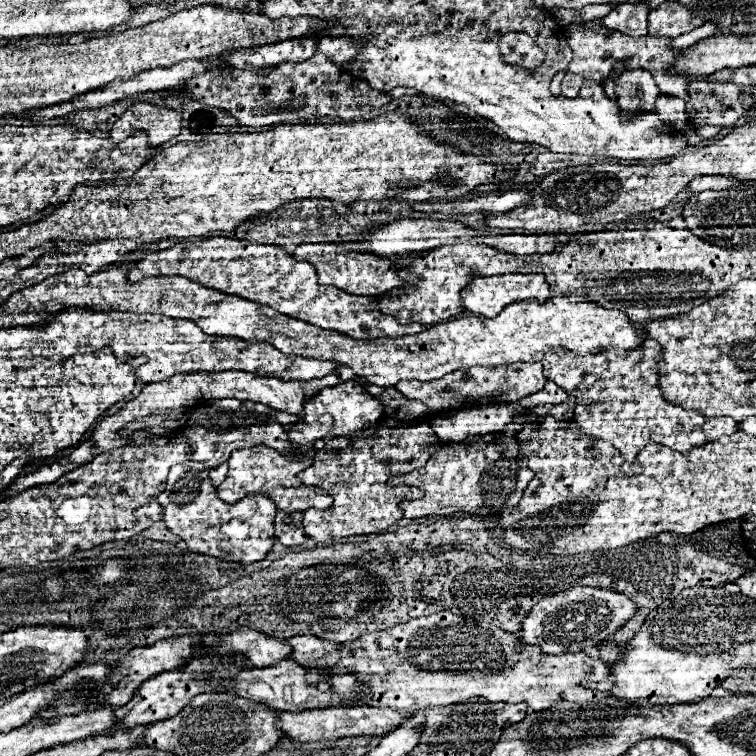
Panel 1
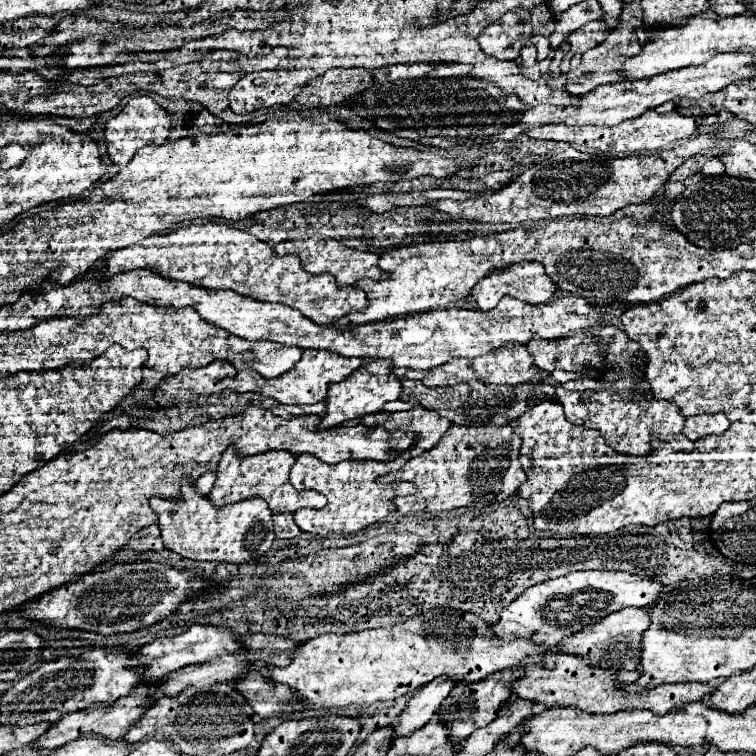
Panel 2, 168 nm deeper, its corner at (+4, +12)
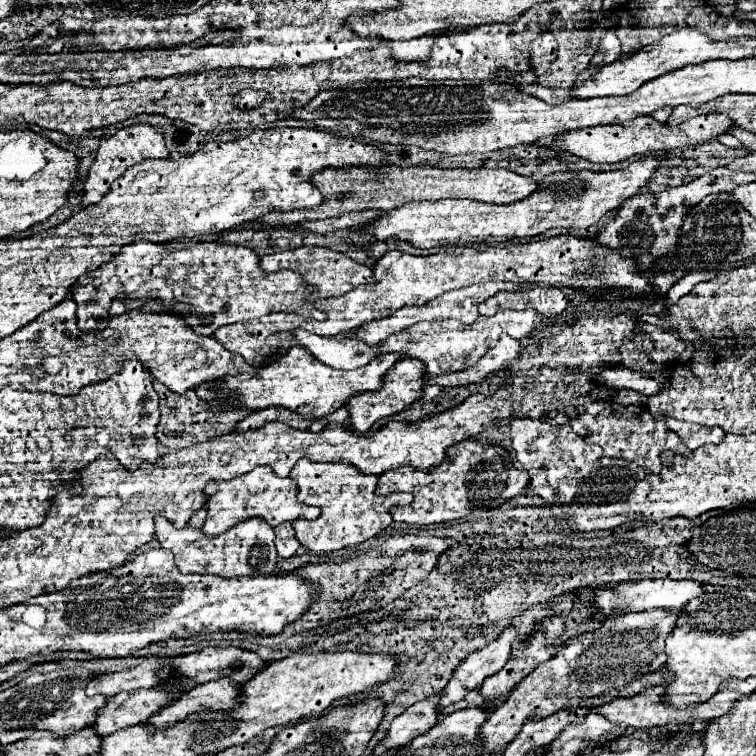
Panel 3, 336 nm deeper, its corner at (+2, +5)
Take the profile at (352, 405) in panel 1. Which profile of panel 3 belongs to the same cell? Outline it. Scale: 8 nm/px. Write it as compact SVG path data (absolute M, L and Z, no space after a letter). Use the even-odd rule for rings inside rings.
M404 358L399 360L384 377L382 389L378 391L366 391L366 393L358 393L352 395L346 401L348 413L350 413L350 429L352 433L366 433L376 421L390 417L394 413L400 413L406 405L422 399L422 385L424 385L424 371L422 371L422 363L418 363L416 359Z

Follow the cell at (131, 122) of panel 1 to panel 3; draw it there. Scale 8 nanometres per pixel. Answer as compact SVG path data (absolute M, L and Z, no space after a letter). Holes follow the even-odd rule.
M136 123L136 125L130 125L130 127L118 129L116 135L104 139L100 143L96 163L94 163L96 173L88 173L88 179L84 183L84 201L82 201L82 205L86 207L86 205L92 205L92 203L98 203L110 191L110 185L114 183L114 179L118 179L128 167L132 167L132 165L136 165L144 159L168 159L168 149L164 145L164 135L156 127L152 127L148 123Z

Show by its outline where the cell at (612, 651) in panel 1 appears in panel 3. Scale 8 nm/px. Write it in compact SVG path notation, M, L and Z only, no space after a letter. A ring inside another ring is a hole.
M666 609L626 613L606 619L600 629L588 631L586 635L578 635L564 643L552 659L548 659L526 679L522 679L510 693L510 697L490 713L480 731L482 749L488 753L502 751L506 743L510 743L510 739L518 735L526 719L548 717L558 709L578 705L578 699L596 697L600 693L606 693L608 689L626 687L638 681L642 675L658 671L662 663L666 663L662 647L666 635L676 625L676 617L678 613Z

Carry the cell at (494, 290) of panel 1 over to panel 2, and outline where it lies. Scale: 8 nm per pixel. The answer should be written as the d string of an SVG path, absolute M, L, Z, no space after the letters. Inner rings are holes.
M536 262L512 264L506 270L492 272L472 290L480 310L492 310L504 296L512 296L528 304L542 304L554 294L554 282L544 272L544 266Z

